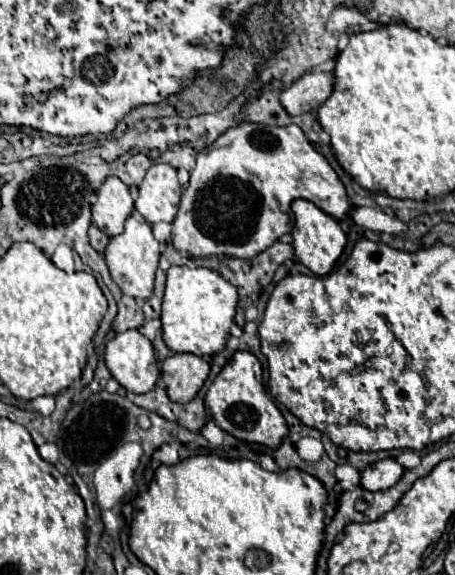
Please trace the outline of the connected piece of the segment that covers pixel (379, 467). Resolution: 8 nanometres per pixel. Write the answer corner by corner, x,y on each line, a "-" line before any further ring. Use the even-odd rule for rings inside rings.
386,458
386,460
378,460
374,464
370,464
366,470
362,470
362,488
370,490
370,492
378,492
378,490
386,490
392,484
396,484
400,480
400,476
404,474
404,466
400,466
394,458

